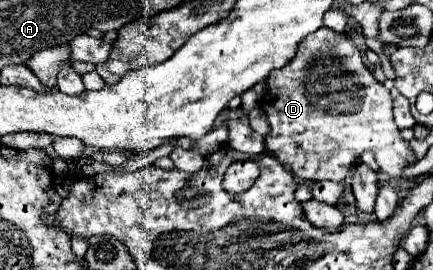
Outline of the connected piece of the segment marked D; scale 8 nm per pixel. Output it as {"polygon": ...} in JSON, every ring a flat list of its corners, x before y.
{"polygon":[[327,27,307,35,297,49,297,55,279,71,273,71,267,79,267,93,261,101,261,107,267,113,271,123,271,135,265,139,271,155,277,157,295,177,301,181,343,181,351,163,363,153,373,151,377,165,391,179,399,179,403,169,417,161,409,143,401,137,399,127,393,121,393,99,385,85,381,85,371,71,363,65,361,53,355,47,353,39,345,33,335,33]]}

